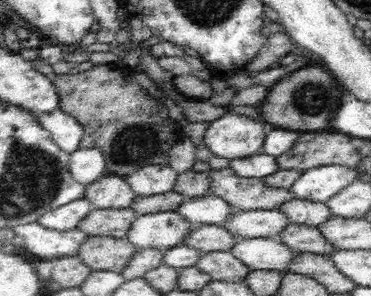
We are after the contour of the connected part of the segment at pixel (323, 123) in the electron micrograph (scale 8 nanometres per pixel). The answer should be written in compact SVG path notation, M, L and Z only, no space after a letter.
M323 64L310 65L295 70L281 77L269 87L265 98L259 106L259 113L264 123L277 129L299 131L301 133L322 132L331 130L335 112L341 106L341 98L346 94L343 85L337 83L333 73Z

